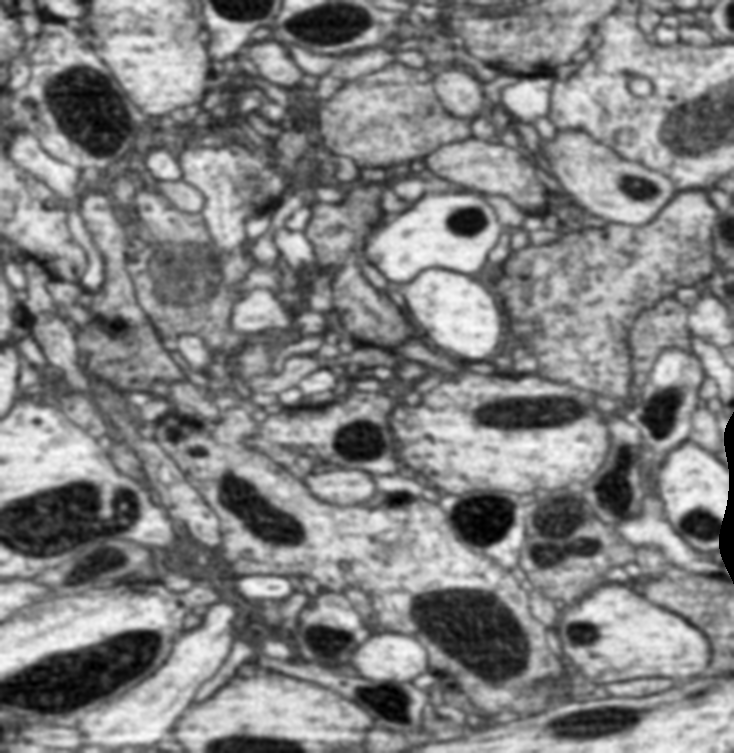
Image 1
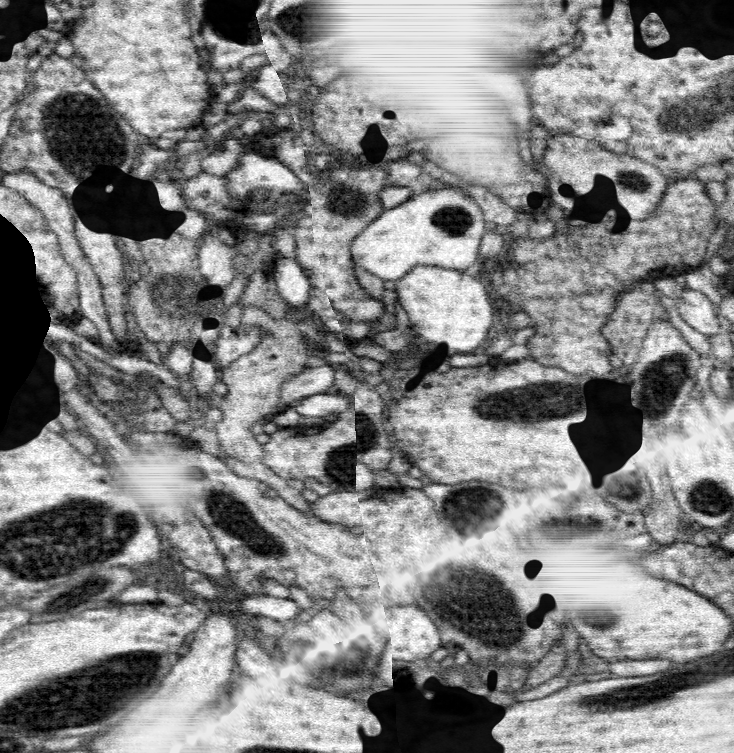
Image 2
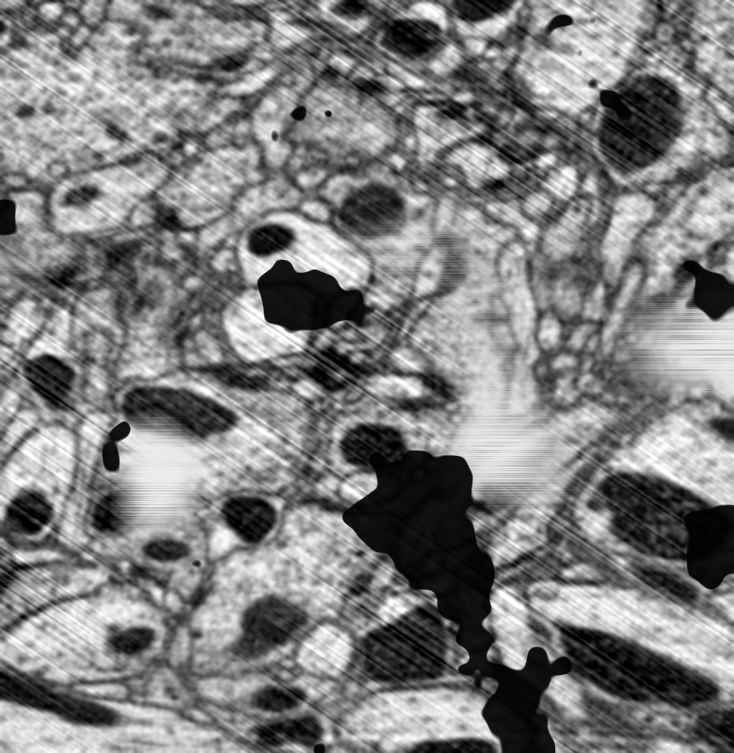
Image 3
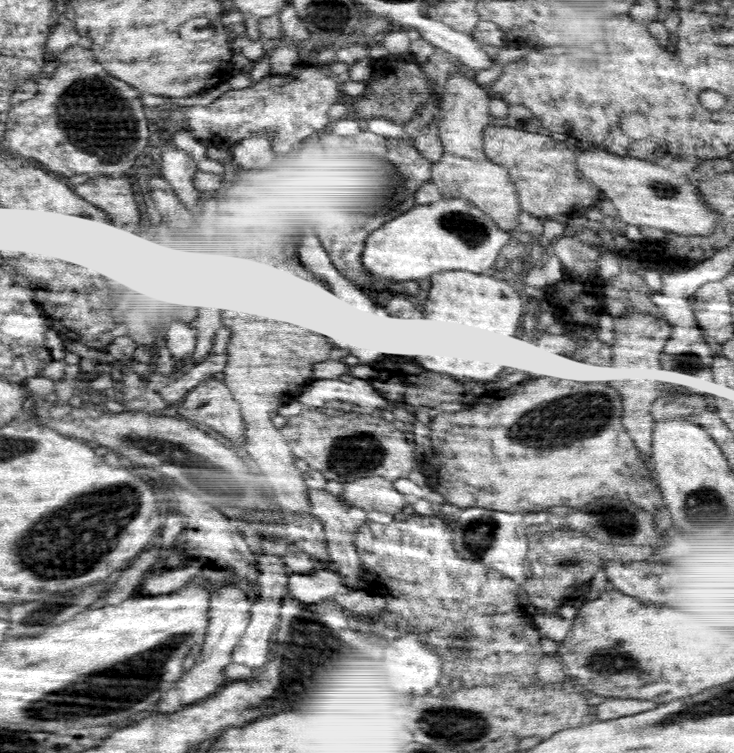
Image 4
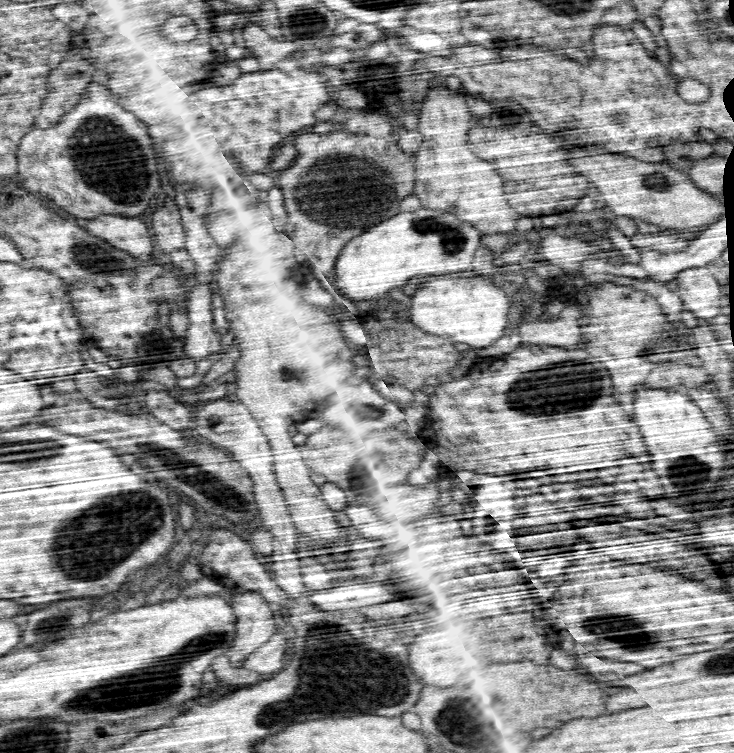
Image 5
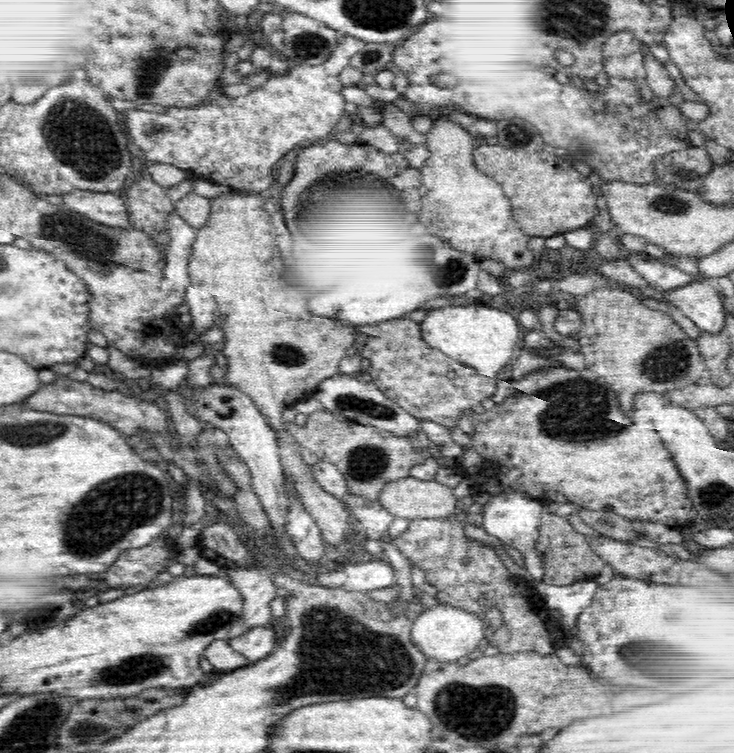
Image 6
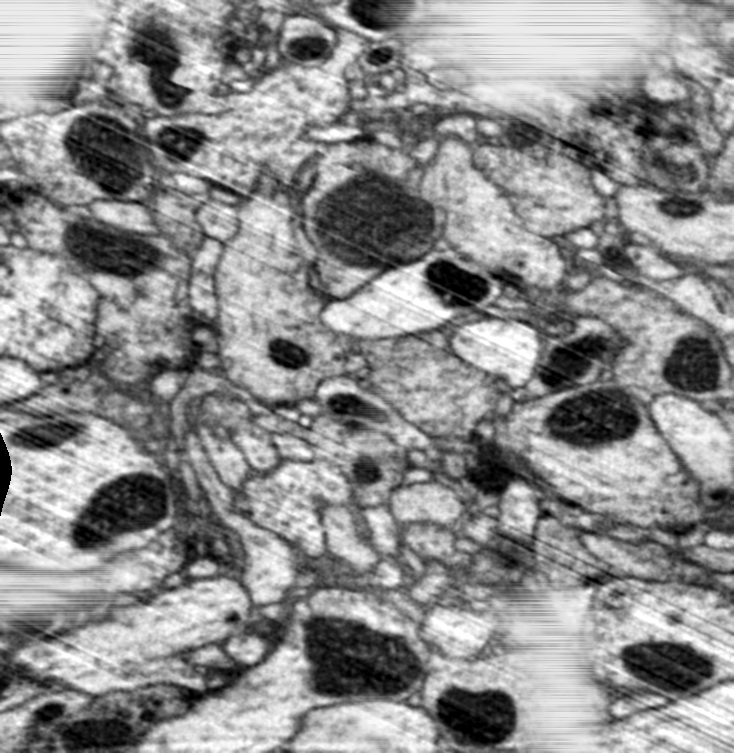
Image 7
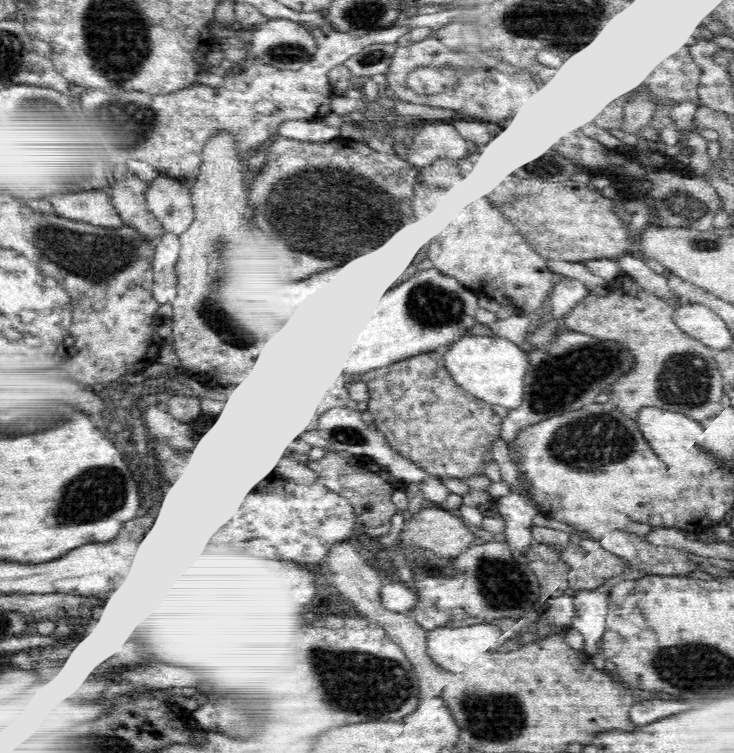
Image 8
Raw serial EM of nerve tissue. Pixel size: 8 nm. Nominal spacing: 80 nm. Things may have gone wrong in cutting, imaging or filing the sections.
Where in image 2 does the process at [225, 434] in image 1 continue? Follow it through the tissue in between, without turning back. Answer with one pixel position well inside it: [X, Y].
[253, 381]

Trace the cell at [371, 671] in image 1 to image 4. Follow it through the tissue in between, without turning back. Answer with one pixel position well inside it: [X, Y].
[410, 667]

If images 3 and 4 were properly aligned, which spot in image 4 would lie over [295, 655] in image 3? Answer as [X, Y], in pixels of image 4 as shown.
[432, 680]

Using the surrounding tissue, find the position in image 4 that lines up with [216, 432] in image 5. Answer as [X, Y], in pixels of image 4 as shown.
[200, 414]

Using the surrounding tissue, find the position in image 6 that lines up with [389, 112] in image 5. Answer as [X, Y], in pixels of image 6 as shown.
[392, 131]

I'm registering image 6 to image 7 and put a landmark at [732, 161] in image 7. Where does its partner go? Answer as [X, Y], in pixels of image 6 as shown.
[732, 163]

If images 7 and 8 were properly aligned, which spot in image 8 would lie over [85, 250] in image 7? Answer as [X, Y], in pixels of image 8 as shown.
[50, 248]

